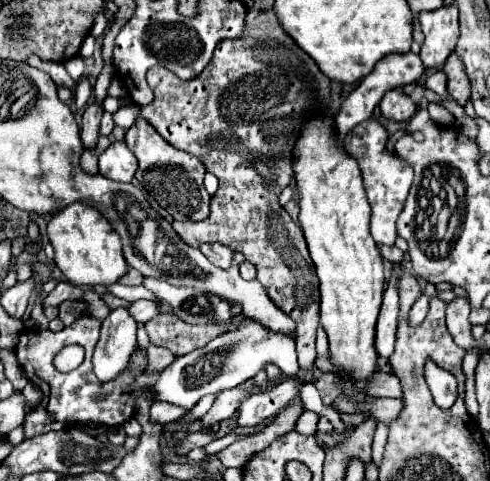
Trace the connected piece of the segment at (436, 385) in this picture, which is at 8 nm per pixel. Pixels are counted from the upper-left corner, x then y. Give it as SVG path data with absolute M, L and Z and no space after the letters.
M427 359L425 363L425 380L433 393L435 403L441 409L449 409L455 403L457 399L456 378L445 369L437 367L431 359Z

